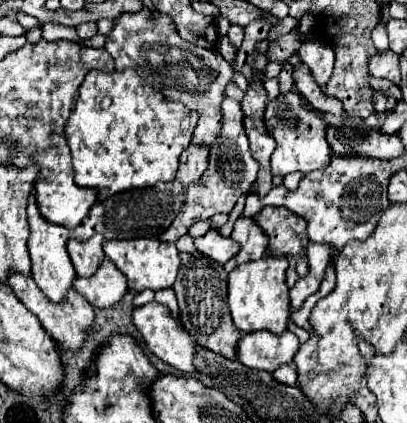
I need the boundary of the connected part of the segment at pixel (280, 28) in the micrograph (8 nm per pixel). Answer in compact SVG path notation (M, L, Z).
M287 16L282 19L275 27L271 28L269 32L269 40L274 41L274 39L277 39L278 37L280 37L280 35L285 35L293 29L297 28L298 26L298 20Z

